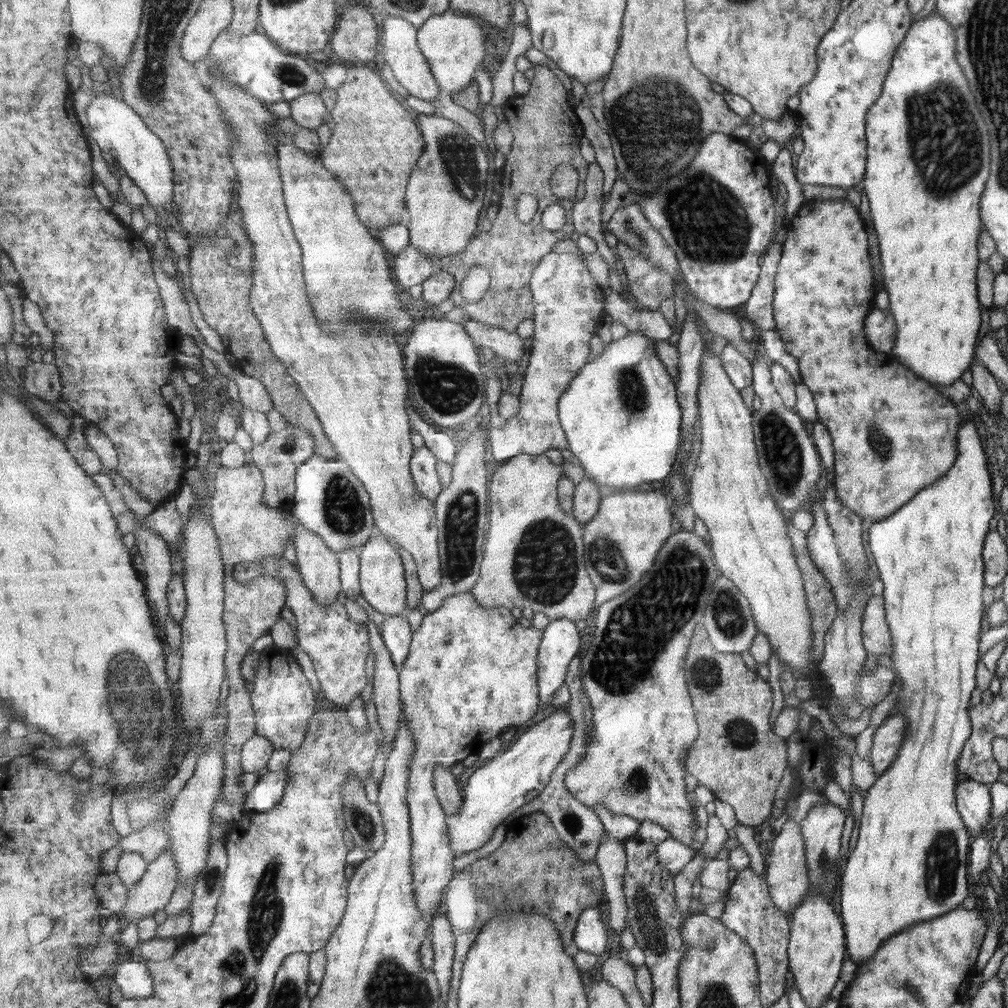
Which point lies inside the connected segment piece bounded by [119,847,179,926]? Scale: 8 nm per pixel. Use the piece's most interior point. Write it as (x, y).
(153, 893)

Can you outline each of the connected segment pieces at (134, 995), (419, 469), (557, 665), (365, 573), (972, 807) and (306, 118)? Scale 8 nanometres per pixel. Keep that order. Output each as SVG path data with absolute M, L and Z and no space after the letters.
M127 957L125 962L115 967L113 980L123 991L124 997L129 999L152 998L155 982L144 962L134 962Z
M428 446L421 447L419 450L415 450L411 466L413 478L416 480L421 494L436 502L444 490L443 482L440 480L436 454L433 454Z
M568 618L551 620L544 630L538 656L541 708L548 707L555 694L570 679L570 665L581 650L581 634Z
M384 534L372 535L366 542L361 555L360 583L362 596L370 606L388 615L406 615L408 608L408 580L404 567L404 558Z
M969 778L962 781L957 780L955 783L956 811L968 830L969 836L974 838L987 836L993 831L993 824L990 824L989 798L988 785L979 784Z
M319 93L304 94L289 104L290 116L299 127L317 130L329 117L329 112Z

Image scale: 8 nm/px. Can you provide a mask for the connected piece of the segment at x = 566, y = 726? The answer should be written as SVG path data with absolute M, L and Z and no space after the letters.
M570 706L563 710L554 709L553 714L531 725L489 764L472 773L465 787L462 809L447 818L451 848L457 856L485 846L499 824L505 823L509 815L544 792L556 768L568 756L575 730L576 722L570 713Z

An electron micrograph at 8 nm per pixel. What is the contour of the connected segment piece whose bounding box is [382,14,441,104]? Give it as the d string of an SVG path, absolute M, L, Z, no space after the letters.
M382 14L383 37L382 54L385 63L392 69L396 80L408 91L409 96L417 97L433 104L440 96L440 83L433 74L432 66L418 42L418 28L402 17Z

